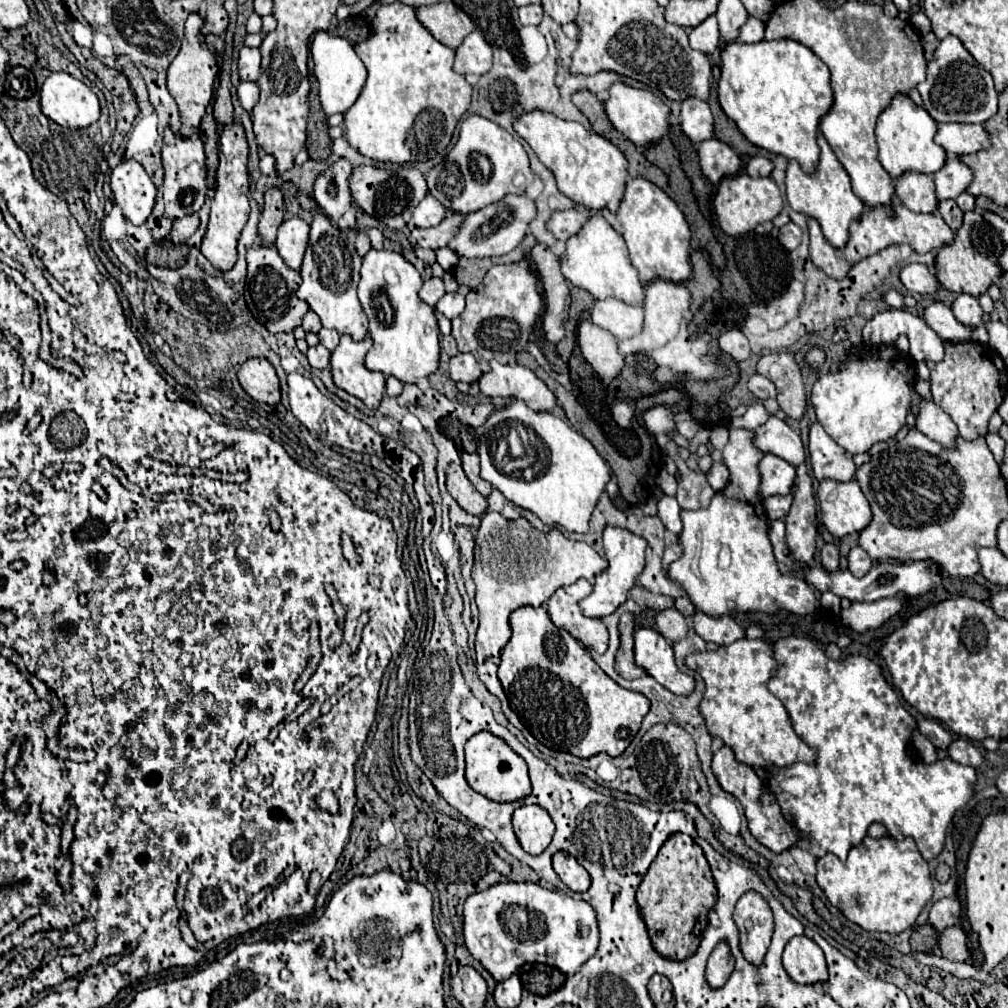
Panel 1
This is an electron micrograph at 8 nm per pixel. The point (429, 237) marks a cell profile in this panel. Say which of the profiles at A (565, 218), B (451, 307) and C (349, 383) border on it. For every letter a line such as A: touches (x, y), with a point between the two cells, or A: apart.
A: apart
B: apart
C: apart

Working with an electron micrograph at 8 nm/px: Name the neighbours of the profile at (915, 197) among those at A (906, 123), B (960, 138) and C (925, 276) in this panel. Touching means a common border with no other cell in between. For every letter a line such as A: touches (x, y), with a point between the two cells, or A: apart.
A: touches (915, 171)
B: apart
C: apart

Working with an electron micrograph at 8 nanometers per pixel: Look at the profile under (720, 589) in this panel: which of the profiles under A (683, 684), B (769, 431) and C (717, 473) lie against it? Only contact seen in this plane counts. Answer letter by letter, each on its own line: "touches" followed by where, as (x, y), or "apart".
A: apart
B: touches (753, 442)
C: touches (728, 476)

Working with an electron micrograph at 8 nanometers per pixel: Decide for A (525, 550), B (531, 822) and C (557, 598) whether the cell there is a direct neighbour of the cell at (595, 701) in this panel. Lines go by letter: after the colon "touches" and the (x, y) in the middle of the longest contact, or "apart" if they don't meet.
A: touches (510, 623)
B: apart
C: touches (564, 629)

